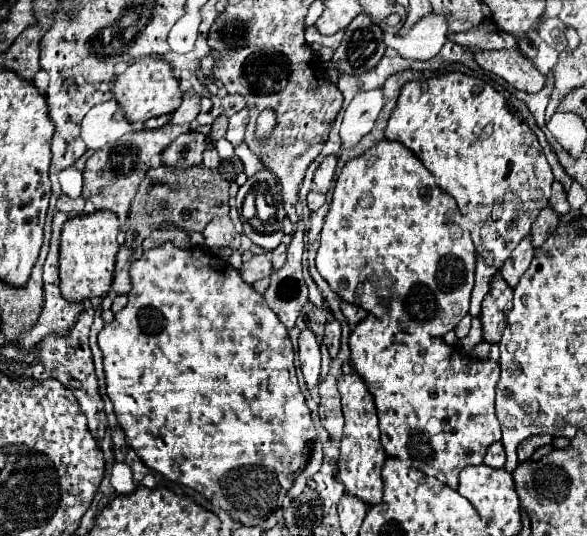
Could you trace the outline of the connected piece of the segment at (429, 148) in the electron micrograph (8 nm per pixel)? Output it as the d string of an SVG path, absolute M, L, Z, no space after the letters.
M451 72L403 86L397 106L389 118L385 138L405 144L423 162L423 166L435 176L435 184L445 194L455 198L459 212L463 214L463 221L469 224L477 250L475 286L471 292L469 314L477 318L481 312L481 302L489 292L491 278L511 258L515 246L529 234L531 224L547 206L551 194L553 172L541 150L541 144L537 142L537 136L531 132L527 122L521 122L521 118L495 88L479 78Z

